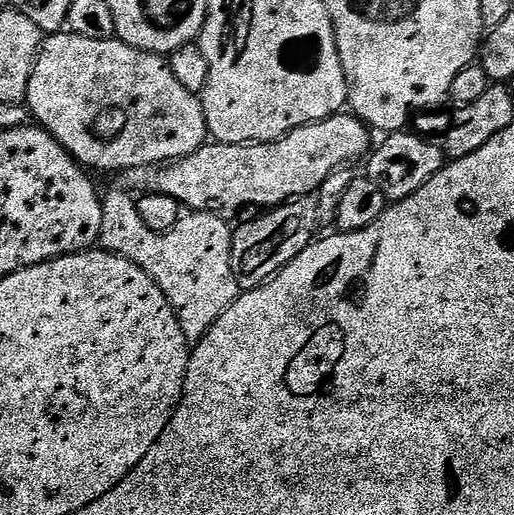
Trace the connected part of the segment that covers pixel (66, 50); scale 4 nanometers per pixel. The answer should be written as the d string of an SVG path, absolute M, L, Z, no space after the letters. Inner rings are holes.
M69 30L47 35L30 75L25 103L31 117L55 136L79 164L90 170L99 168L115 174L129 168L150 170L183 160L208 140L201 99L176 82L176 74L172 74L169 63L161 55L141 52L117 38L80 38Z

